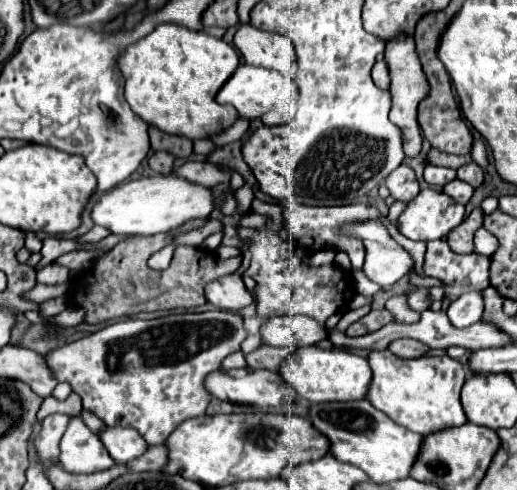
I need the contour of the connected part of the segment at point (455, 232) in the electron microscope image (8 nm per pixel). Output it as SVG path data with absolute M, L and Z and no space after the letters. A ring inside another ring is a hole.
M476 207L458 227L454 227L448 233L448 245L452 251L456 251L456 253L470 253L472 251L472 239L474 239L476 229L482 227L482 217L484 217L482 209Z

